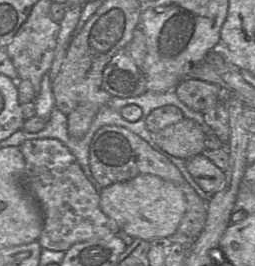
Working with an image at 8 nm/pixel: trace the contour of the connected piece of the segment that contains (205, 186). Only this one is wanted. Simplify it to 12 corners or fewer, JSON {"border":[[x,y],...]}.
{"border":[[201,153],[186,166],[210,196],[224,188],[225,172]]}

